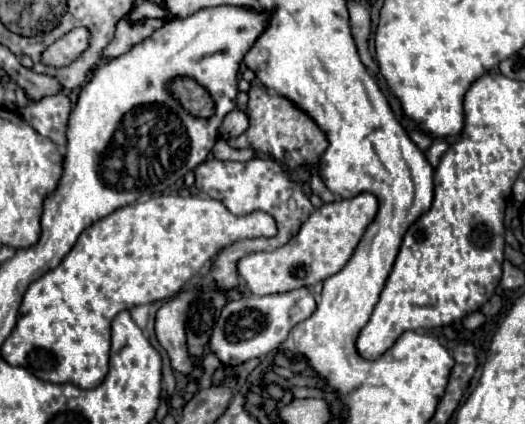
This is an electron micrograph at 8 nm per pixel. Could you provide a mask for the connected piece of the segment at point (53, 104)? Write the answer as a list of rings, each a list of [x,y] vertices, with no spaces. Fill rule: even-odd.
[[[59,92],[53,96],[45,96],[37,102],[31,102],[25,108],[19,108],[19,114],[39,134],[51,138],[59,148],[63,148],[67,116],[71,114],[71,108],[71,100],[63,92]]]

